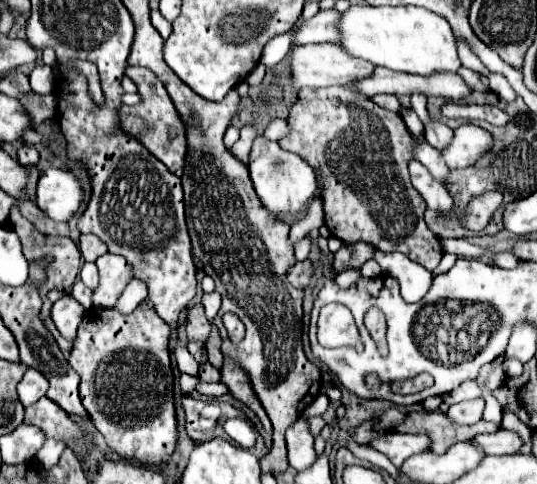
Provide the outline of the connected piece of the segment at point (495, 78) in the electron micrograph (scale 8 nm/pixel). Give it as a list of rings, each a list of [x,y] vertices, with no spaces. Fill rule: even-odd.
[[[491,73],[491,75],[489,75],[489,85],[491,85],[491,91],[497,93],[499,97],[503,97],[505,101],[513,101],[513,99],[517,97],[515,91],[509,87],[509,83],[507,83],[507,79],[505,79],[503,75]]]

